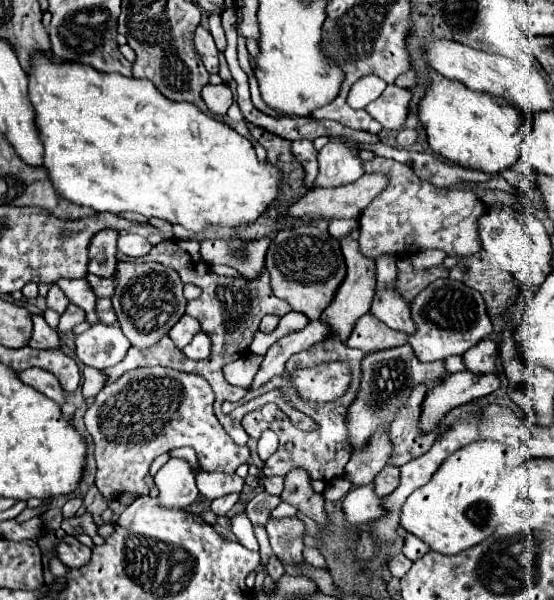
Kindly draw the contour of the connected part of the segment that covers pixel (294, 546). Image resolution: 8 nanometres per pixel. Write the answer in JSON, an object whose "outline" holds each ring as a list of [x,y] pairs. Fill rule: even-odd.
{"outline":[[[283,517],[283,519],[269,519],[267,533],[273,547],[275,557],[299,563],[303,561],[303,535],[305,523],[299,517]]]}

